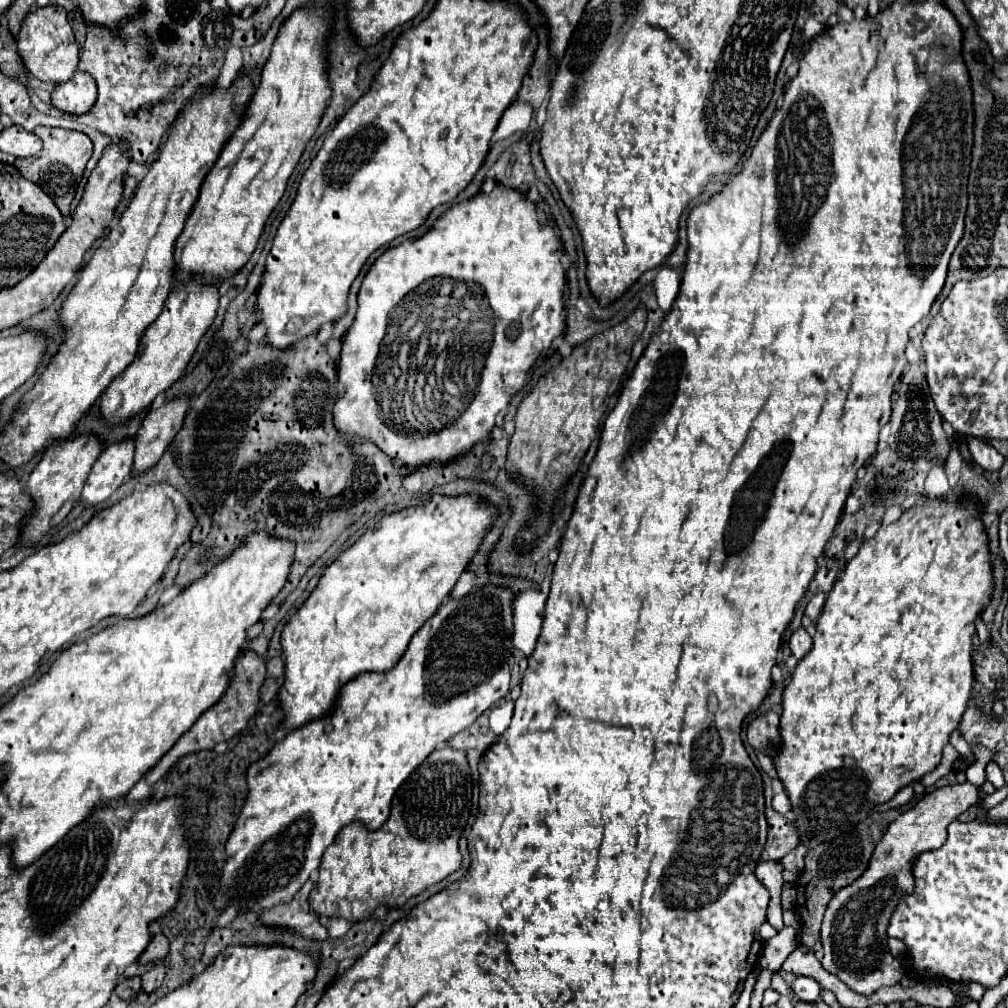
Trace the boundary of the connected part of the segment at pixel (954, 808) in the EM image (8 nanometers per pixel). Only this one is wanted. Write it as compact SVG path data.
M972 782L944 786L928 792L914 808L900 814L886 830L878 842L868 870L850 886L842 888L828 904L824 922L822 922L822 948L824 958L822 966L838 976L846 986L862 996L874 994L882 986L894 986L902 980L904 968L886 946L886 926L890 914L898 902L896 888L910 892L914 886L912 880L912 862L920 852L940 848L946 842L946 828L962 812L978 802L978 786Z

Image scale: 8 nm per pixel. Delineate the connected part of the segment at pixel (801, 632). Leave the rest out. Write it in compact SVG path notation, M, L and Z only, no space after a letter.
M800 626L792 636L790 636L790 650L792 650L792 654L800 660L810 648L812 648L812 638L810 638L810 634Z

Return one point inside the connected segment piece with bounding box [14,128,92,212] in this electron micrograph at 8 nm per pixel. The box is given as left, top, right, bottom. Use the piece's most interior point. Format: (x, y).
(57, 168)

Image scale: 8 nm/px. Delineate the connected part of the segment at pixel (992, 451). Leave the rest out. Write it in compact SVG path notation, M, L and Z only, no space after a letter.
M968 436L966 438L966 444L968 444L968 450L972 454L972 460L984 468L984 470L1000 470L1002 464L1004 464L1004 456L1000 456L996 452L996 448L990 446L990 442L982 440L982 438L974 438L974 436Z

